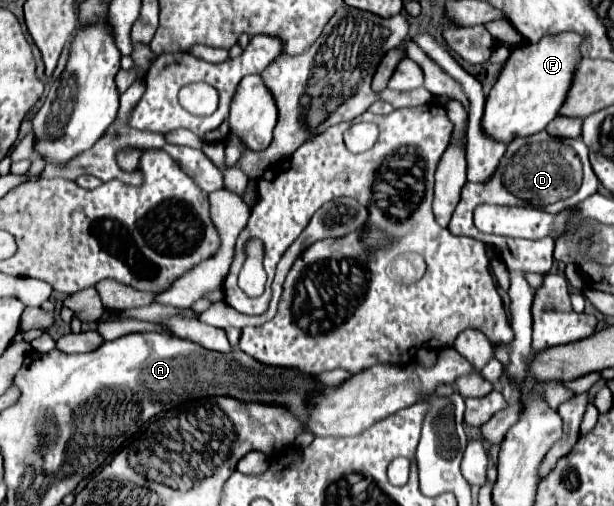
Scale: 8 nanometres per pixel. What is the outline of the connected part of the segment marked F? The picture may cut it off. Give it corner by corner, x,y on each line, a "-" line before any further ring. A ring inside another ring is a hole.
563,33
555,37
543,37
539,43
525,43
511,51
505,69
485,101
483,131
493,141
509,145
517,137
529,137
547,127
557,117
565,95
571,87
573,69
579,63
579,35

